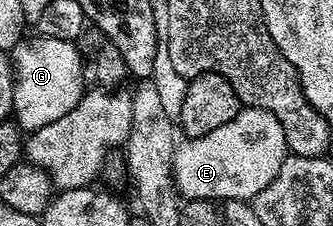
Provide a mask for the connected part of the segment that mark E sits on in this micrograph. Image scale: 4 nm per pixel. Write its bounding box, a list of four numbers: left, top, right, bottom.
[172,106,290,200]

